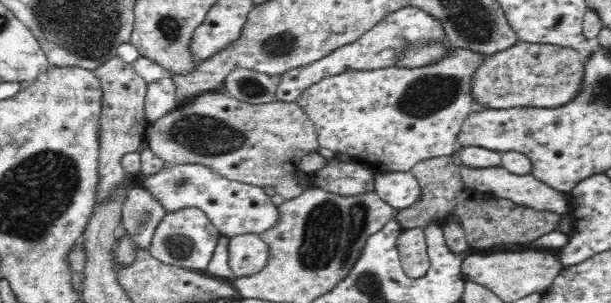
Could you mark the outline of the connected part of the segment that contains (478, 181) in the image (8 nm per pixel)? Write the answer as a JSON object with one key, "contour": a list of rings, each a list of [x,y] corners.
{"contour":[[[465,166],[460,167],[462,180],[468,188],[480,191],[491,192],[500,198],[507,198],[520,206],[527,206],[537,211],[555,212],[559,215],[571,212],[571,203],[568,194],[557,191],[549,187],[546,183],[539,181],[532,173],[529,175],[515,175],[507,171],[504,167],[490,167],[483,169],[469,169]]]}

